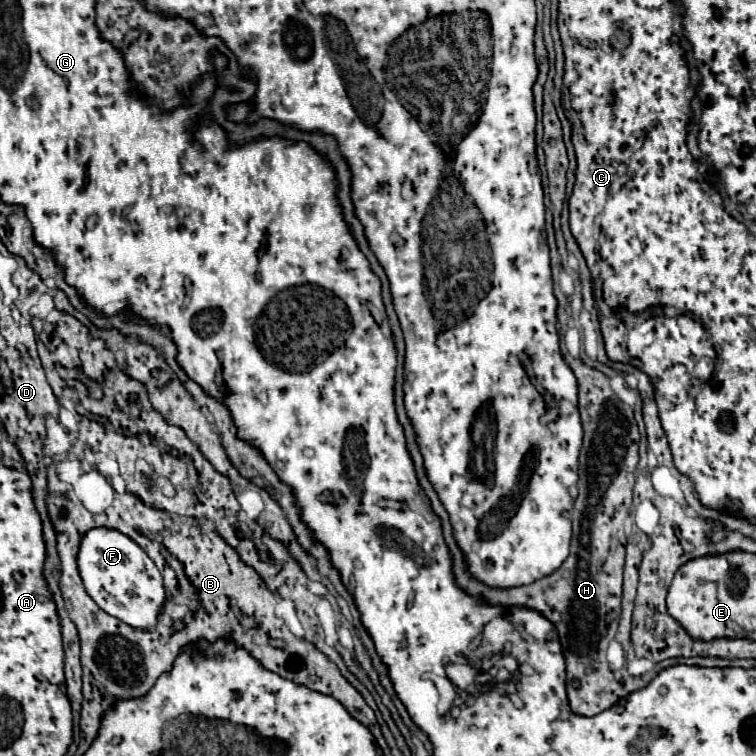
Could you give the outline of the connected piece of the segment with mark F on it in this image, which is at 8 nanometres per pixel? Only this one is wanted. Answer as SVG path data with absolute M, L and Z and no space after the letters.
M91 528L81 538L81 546L77 552L77 568L87 594L95 600L99 608L103 608L105 612L109 612L111 616L123 620L125 624L133 628L153 628L153 624L157 622L157 612L161 610L161 604L165 602L163 578L157 572L157 566L153 564L153 560L129 536L111 528Z

